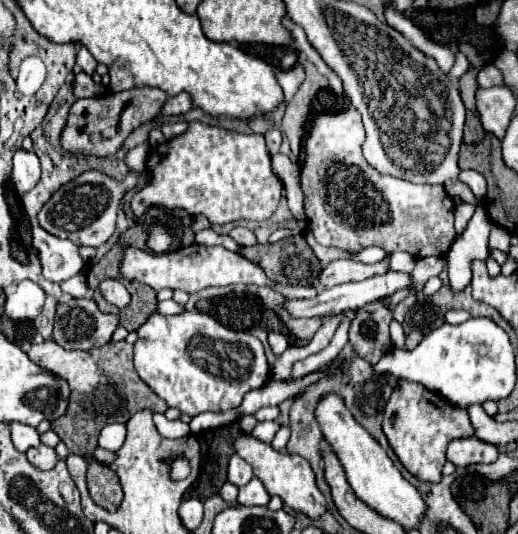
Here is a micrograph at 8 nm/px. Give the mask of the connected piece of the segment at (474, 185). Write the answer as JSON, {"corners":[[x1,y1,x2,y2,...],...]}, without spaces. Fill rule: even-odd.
{"corners":[[462,172,460,178,474,190,474,194,478,196,478,200,484,200,484,194,486,194,486,180,476,174,476,172]]}

